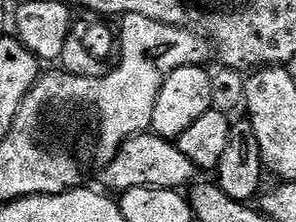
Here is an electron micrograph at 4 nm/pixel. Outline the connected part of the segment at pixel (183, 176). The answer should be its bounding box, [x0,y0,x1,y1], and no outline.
[101,130,197,194]

